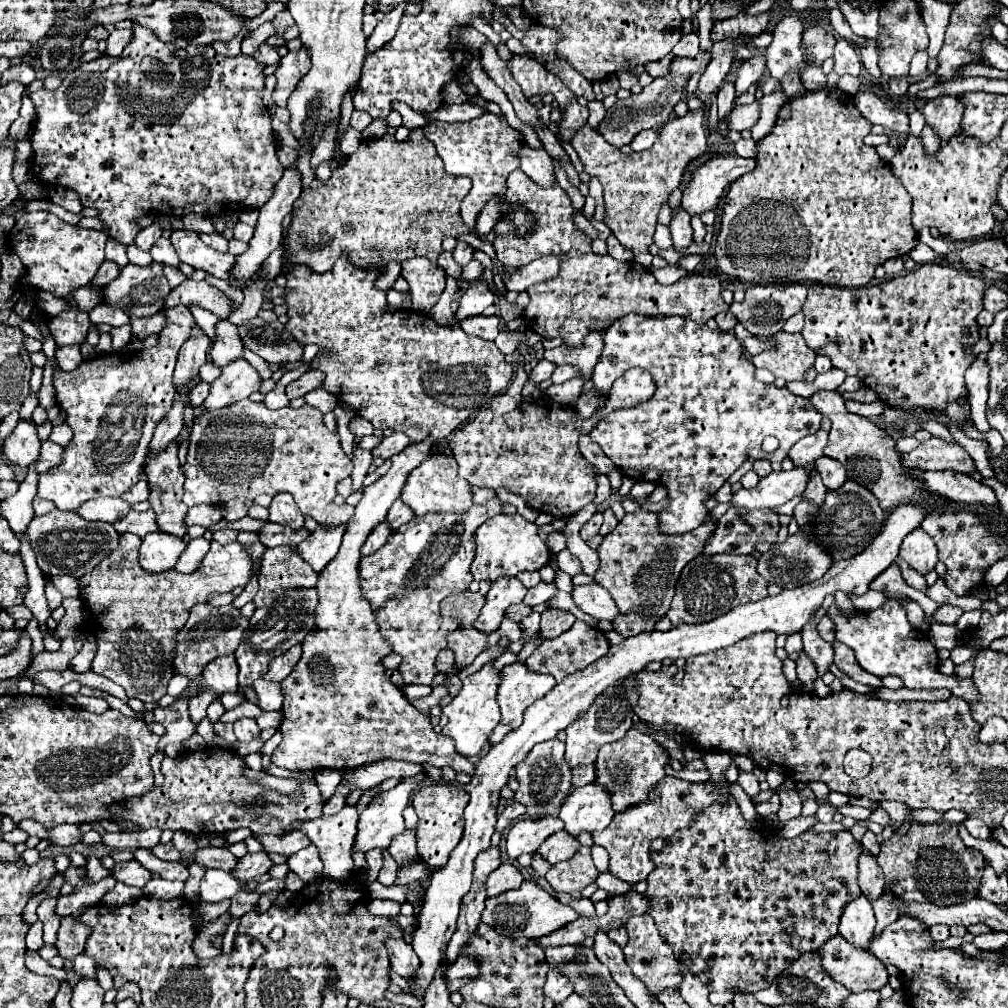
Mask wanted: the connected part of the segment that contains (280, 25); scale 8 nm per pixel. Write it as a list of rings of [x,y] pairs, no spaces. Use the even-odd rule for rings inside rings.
[[[284,10],[279,12],[277,16],[272,21],[272,25],[277,31],[278,29],[287,29],[295,24],[294,19],[292,18],[291,14],[288,10]]]

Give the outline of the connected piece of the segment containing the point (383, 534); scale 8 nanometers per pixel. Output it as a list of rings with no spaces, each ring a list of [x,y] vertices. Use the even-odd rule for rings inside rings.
[[[381,522],[381,524],[377,524],[377,526],[373,528],[373,532],[367,536],[367,540],[365,540],[363,548],[361,548],[361,554],[363,554],[363,556],[369,556],[369,554],[373,554],[375,550],[379,550],[379,548],[387,542],[389,534],[391,534],[391,526],[389,526],[389,522]]]

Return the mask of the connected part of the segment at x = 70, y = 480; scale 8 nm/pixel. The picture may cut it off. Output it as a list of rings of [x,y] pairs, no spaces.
[[[187,306],[167,308],[165,318],[167,318],[165,328],[159,332],[159,344],[155,348],[145,348],[135,354],[113,352],[113,356],[97,356],[93,360],[81,362],[79,368],[75,368],[73,372],[63,372],[55,366],[55,376],[53,376],[55,398],[59,408],[65,412],[65,422],[73,430],[73,442],[65,446],[61,466],[55,466],[53,470],[39,474],[37,494],[53,502],[59,510],[77,512],[79,506],[83,506],[87,500],[93,500],[99,496],[121,496],[139,480],[141,462],[145,462],[145,454],[153,438],[153,430],[157,422],[169,412],[175,396],[171,378],[173,378],[179,348],[189,338],[193,328],[193,316]]]

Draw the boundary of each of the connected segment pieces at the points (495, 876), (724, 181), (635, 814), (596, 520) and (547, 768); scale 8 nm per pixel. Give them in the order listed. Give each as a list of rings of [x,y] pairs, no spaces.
[[[501,864],[497,870],[493,870],[487,878],[487,894],[489,896],[497,896],[503,894],[507,890],[519,888],[523,884],[523,874],[519,872],[519,868],[515,864]]]
[[[715,154],[693,172],[693,178],[683,192],[681,206],[689,214],[713,210],[723,198],[729,184],[753,168],[755,160],[747,160],[737,154]]]
[[[709,750],[703,756],[703,760],[707,762],[707,770],[711,772],[709,784],[685,782],[681,778],[667,776],[655,786],[649,802],[631,806],[629,810],[621,814],[615,814],[613,822],[605,830],[591,834],[595,844],[603,846],[609,852],[609,874],[625,880],[631,886],[645,880],[647,874],[653,872],[653,860],[649,856],[649,846],[655,838],[673,836],[677,830],[693,824],[693,814],[701,812],[705,806],[711,806],[713,802],[725,802],[729,798],[729,790],[723,786],[715,786],[715,782],[725,780],[725,770],[731,762],[731,756],[721,750]]]
[[[595,512],[595,514],[583,524],[583,528],[581,528],[581,538],[583,538],[583,540],[593,538],[593,536],[599,532],[601,524],[603,524],[603,514],[601,514],[601,512]]]
[[[553,738],[533,746],[527,758],[517,766],[519,790],[515,792],[515,802],[527,806],[527,810],[559,810],[563,800],[571,792],[571,768],[565,762],[565,742]]]

